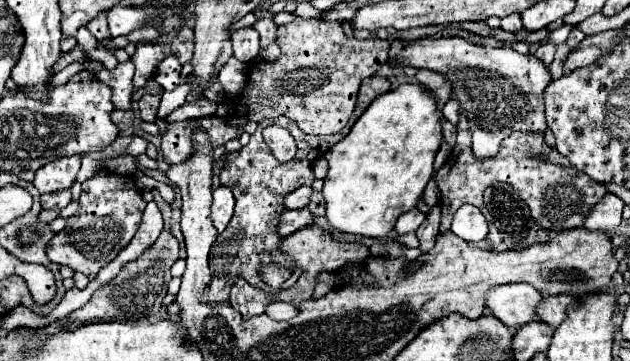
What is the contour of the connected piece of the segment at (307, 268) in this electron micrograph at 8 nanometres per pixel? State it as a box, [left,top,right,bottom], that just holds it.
[281,225,369,305]

